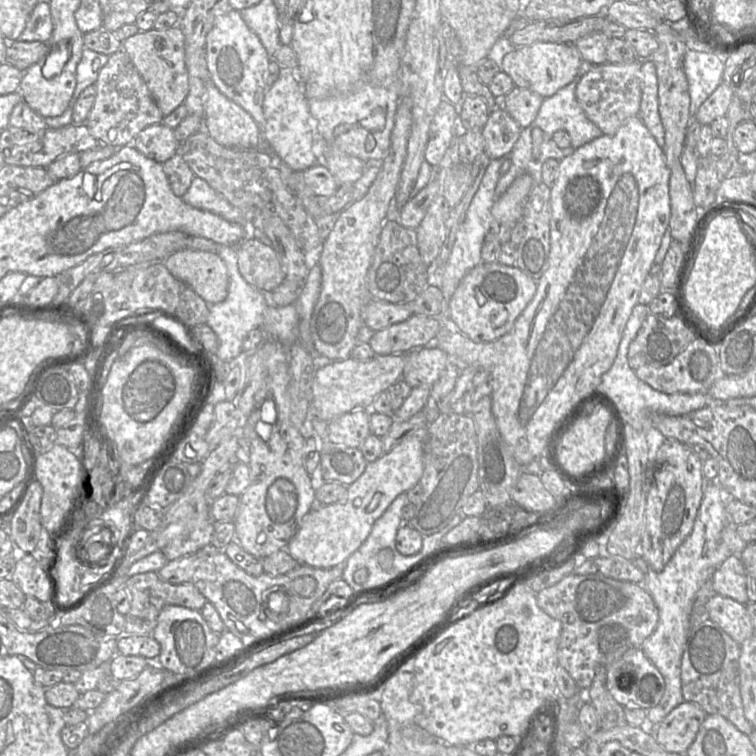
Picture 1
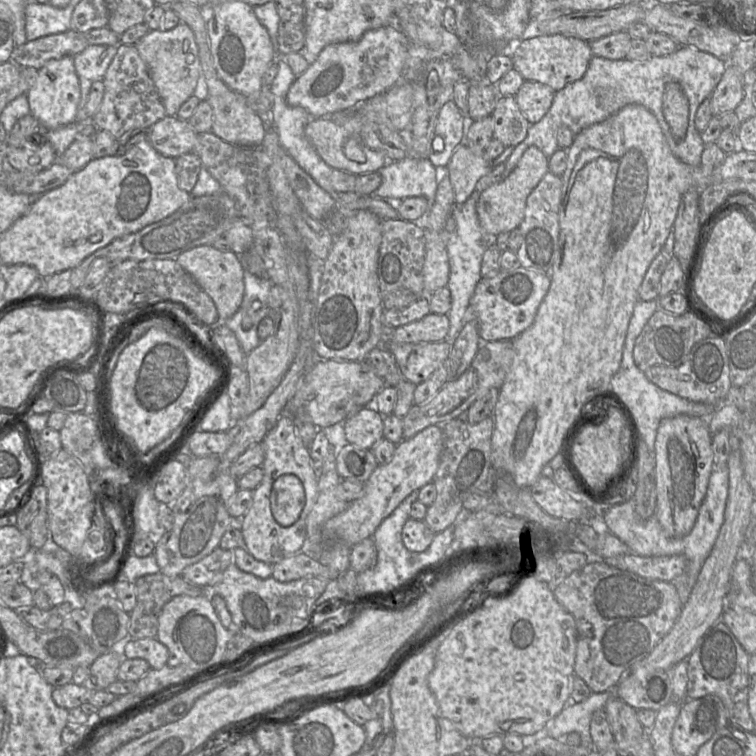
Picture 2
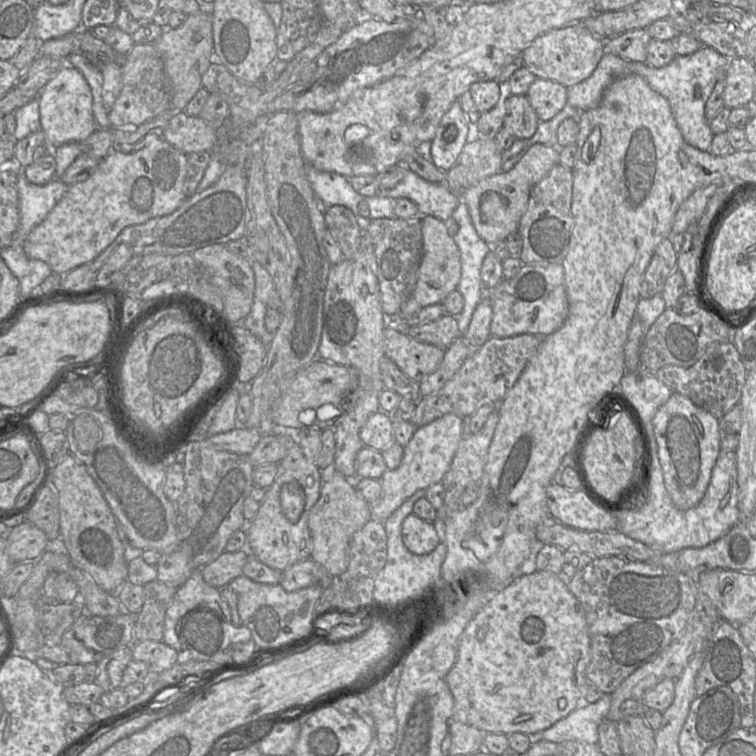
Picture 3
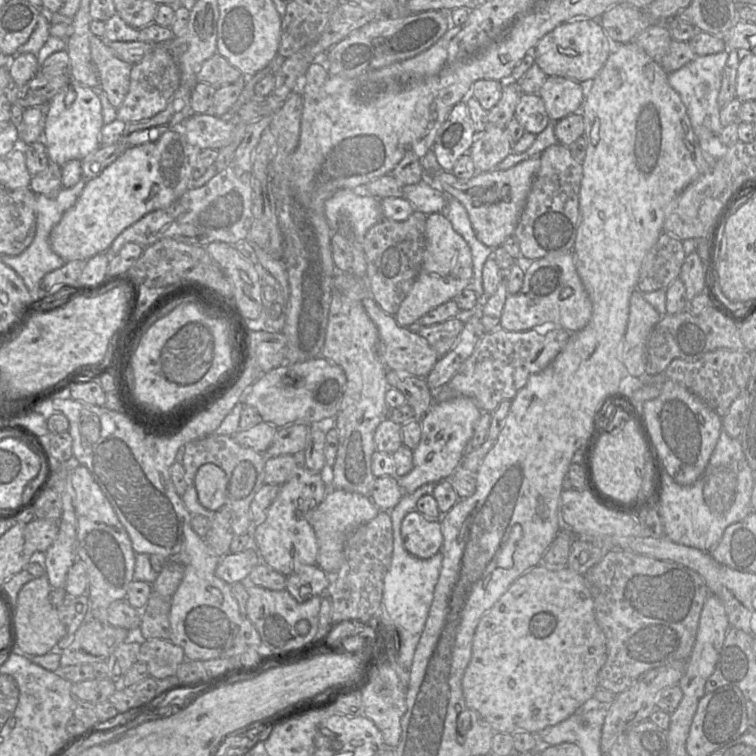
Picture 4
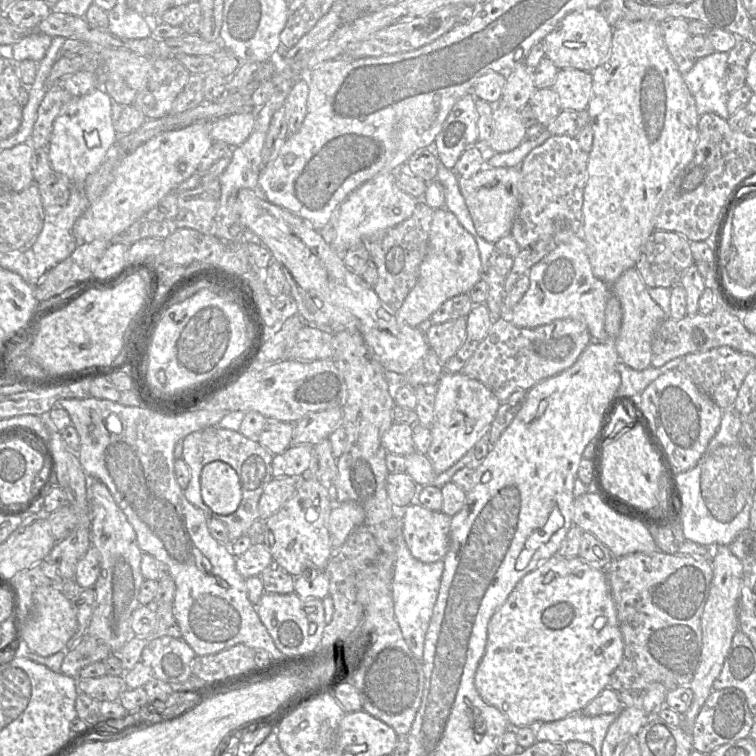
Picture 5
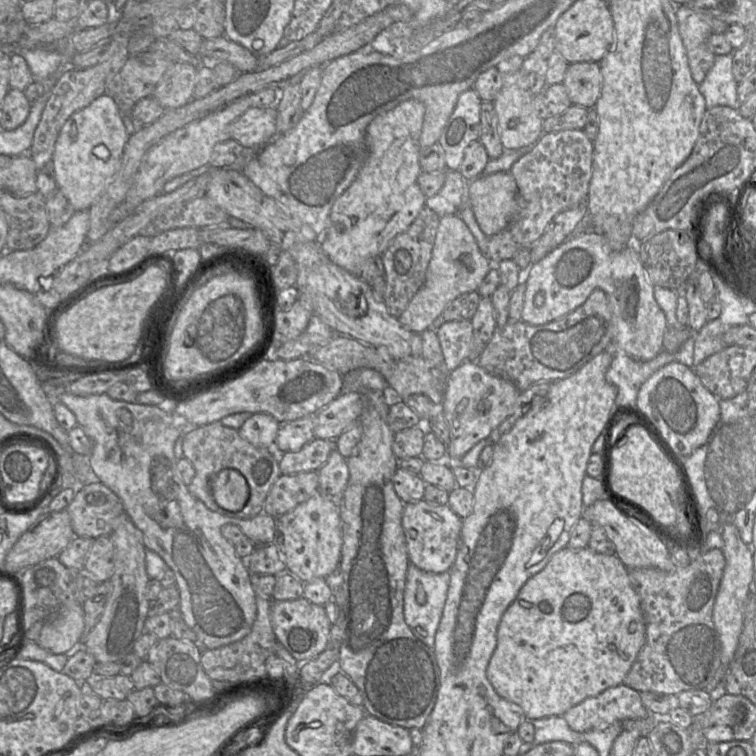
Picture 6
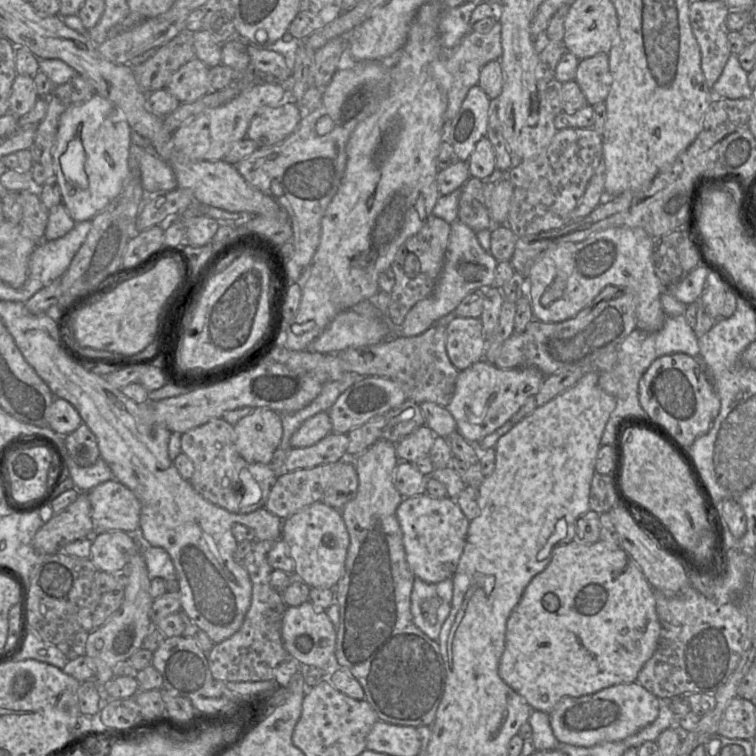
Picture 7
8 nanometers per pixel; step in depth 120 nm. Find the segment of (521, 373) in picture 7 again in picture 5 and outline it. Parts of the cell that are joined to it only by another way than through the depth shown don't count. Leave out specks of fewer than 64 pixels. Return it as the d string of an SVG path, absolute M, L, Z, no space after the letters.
M444 372L435 386L434 421L430 428L431 446L426 454L436 474L441 474L458 462L490 426L501 405L484 384L461 372Z

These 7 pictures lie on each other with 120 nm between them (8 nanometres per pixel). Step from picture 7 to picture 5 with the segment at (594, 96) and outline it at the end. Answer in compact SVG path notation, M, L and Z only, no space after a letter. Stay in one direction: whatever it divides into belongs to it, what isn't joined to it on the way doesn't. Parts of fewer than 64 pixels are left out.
M561 69L551 87L558 95L562 110L587 109L592 96L592 73L579 69Z

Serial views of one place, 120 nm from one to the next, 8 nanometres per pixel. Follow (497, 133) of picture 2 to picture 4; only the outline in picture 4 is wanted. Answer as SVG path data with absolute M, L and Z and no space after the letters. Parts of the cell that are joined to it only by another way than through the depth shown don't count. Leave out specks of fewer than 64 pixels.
M522 94L514 117L526 132L535 135L541 133L551 122L539 94Z

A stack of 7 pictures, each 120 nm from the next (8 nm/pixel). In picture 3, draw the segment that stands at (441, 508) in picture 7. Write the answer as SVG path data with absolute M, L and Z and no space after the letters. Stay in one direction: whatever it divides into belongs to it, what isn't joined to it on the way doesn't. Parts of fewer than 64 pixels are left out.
M410 514L402 524L402 538L406 548L422 556L431 553L440 542L444 542L444 523L429 522Z

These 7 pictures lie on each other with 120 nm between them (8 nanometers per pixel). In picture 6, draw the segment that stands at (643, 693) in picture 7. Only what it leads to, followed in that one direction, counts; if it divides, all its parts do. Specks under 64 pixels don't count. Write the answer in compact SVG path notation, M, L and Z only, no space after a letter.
M620 684L586 698L562 716L570 729L582 733L606 729L616 722L643 719L648 713L639 692Z

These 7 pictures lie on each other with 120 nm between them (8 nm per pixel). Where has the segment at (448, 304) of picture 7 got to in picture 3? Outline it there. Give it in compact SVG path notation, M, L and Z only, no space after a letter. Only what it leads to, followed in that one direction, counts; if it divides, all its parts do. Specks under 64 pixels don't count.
M422 216L422 237L423 257L417 272L416 287L410 299L400 310L399 317L404 321L426 306L442 303L450 292L457 289L461 277L460 251L454 242L453 237L449 235L445 222L433 216Z

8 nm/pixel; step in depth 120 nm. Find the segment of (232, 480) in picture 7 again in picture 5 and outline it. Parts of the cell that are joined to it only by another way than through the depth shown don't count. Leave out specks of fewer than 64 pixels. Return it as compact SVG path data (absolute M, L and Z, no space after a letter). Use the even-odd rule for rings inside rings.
M216 426L192 432L183 439L182 459L190 470L190 480L184 490L186 499L194 506L200 508L209 518L219 520L228 529L229 543L243 535L247 535L255 521L259 519L258 504L266 485L273 479L272 459L273 455L258 441L253 441L243 436L239 431L233 431ZM222 461L229 464L237 473L241 490L242 500L238 509L230 515L220 515L204 503L201 496L200 477L205 465Z

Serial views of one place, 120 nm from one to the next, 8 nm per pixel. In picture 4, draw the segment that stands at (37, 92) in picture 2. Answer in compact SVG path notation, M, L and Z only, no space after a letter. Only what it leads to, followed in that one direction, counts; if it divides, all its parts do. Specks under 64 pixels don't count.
M70 78L67 85L49 100L45 108L42 139L50 161L59 166L70 160L81 161L100 147L99 135L104 123L102 106L96 89Z

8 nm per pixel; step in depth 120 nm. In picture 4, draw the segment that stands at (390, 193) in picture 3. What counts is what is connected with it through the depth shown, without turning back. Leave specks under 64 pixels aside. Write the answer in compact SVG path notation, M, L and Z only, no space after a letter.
M424 179L417 184L404 185L402 197L412 204L414 211L420 211L426 215L445 213L447 196Z

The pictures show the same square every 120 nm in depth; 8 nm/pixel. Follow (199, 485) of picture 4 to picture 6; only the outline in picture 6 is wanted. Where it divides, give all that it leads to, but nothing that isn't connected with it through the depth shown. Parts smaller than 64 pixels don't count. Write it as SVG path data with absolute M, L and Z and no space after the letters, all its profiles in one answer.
M235 469L221 470L211 482L212 495L218 506L230 511L240 511L249 499L245 477Z

